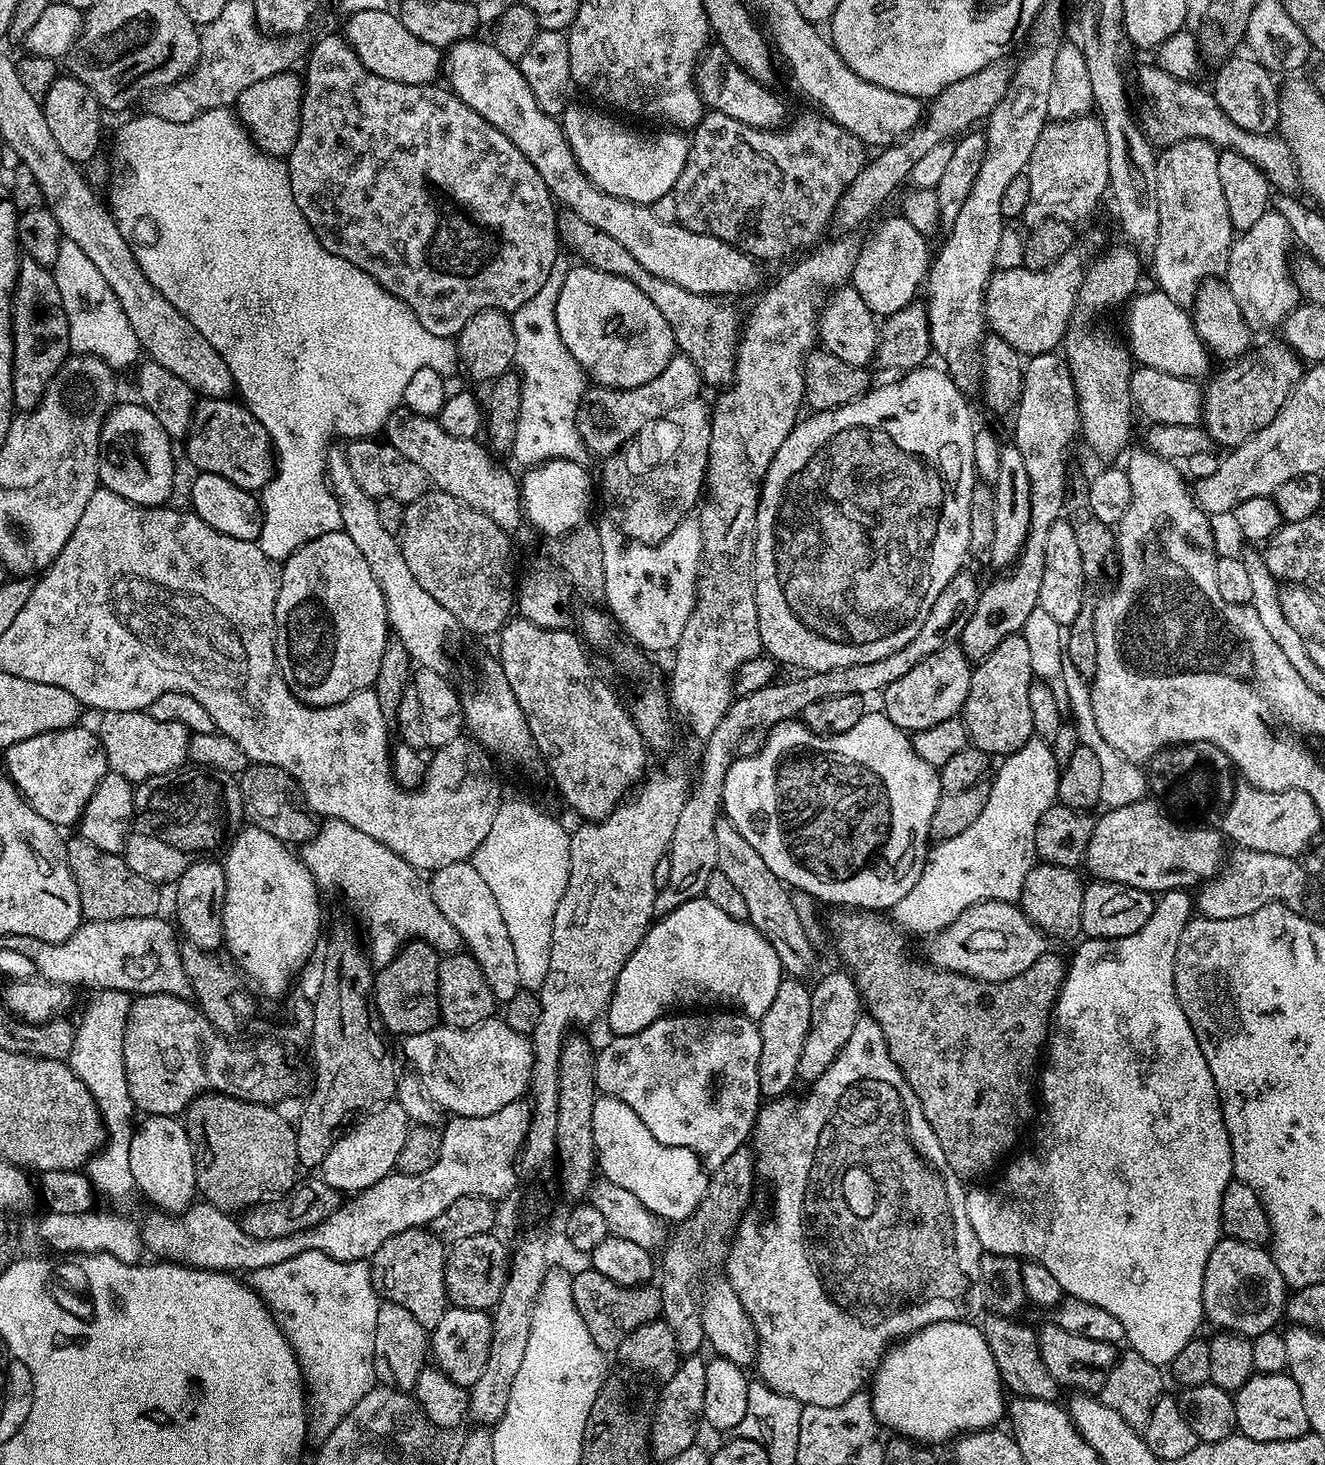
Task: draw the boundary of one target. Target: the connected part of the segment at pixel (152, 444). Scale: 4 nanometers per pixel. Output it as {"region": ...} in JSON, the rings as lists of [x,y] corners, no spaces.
{"region":[[[117,403],[100,427],[102,462],[98,466],[100,484],[122,494],[144,508],[158,508],[169,503],[176,484],[176,460],[172,457],[173,437],[162,430],[162,422],[150,414],[145,404]]]}

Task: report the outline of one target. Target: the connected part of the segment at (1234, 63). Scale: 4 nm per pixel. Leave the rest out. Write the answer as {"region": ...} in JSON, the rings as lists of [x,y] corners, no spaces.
{"region":[[[1233,55],[1219,65],[1216,81],[1210,84],[1210,91],[1218,106],[1234,122],[1234,126],[1242,126],[1242,130],[1262,134],[1275,133],[1280,123],[1280,94],[1277,81],[1272,81],[1273,73],[1263,68],[1251,55]]]}

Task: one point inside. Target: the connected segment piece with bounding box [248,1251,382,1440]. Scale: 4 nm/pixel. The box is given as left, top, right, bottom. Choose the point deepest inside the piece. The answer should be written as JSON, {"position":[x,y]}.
{"position":[328,1309]}

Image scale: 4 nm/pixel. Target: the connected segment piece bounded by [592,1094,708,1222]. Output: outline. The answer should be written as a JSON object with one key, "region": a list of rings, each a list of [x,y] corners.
{"region":[[[597,1095],[592,1129],[599,1175],[614,1182],[614,1186],[630,1190],[630,1194],[634,1194],[634,1198],[661,1221],[685,1220],[698,1202],[702,1202],[708,1181],[699,1158],[682,1146],[666,1146],[658,1142],[658,1138],[646,1130],[646,1122],[642,1122],[626,1102],[613,1096]]]}

